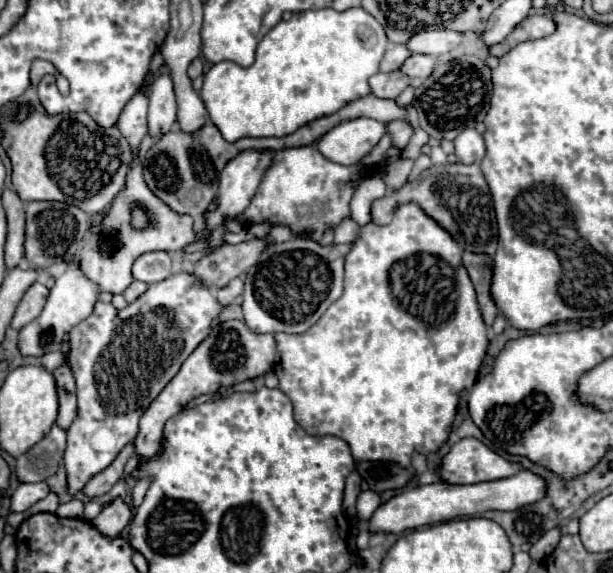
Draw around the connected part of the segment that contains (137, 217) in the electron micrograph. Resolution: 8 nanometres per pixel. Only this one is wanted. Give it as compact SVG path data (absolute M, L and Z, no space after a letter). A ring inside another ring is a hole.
M137 206L131 210L131 226L135 230L145 230L151 226L151 216L145 206Z

